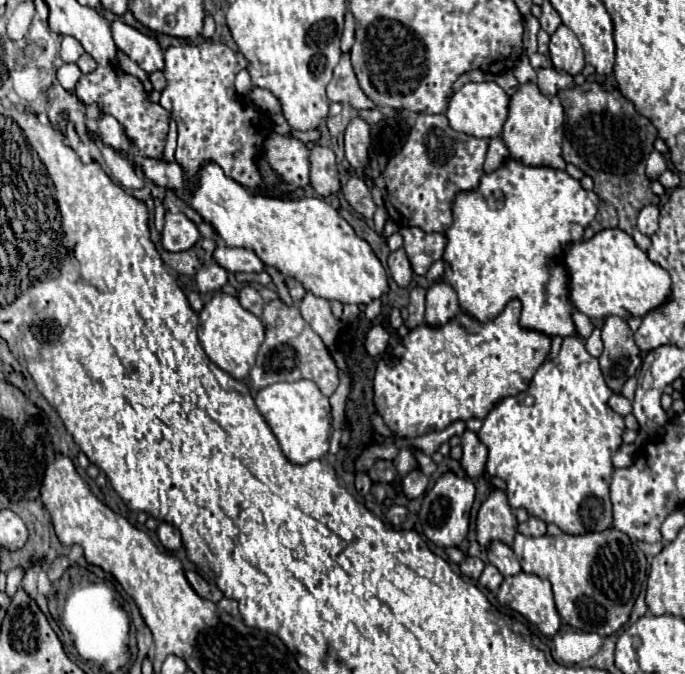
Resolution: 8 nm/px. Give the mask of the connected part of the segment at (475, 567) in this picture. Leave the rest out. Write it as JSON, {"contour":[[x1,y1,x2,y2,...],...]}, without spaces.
{"contour":[[466,558,462,564,460,564,460,572,464,574,464,576,468,576,470,580,478,580,480,578,480,574,482,574,482,570,484,570,484,562,480,560,480,558]]}

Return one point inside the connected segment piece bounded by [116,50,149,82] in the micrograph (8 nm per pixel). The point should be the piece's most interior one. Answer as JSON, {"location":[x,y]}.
{"location":[130,67]}

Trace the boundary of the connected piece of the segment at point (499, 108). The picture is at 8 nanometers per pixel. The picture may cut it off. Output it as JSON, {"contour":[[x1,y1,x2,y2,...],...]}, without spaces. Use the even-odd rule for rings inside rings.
{"contour":[[466,82,450,100,448,120,450,126,458,132,476,136,476,138,494,138,500,136,502,124,508,114,508,94,496,82]]}

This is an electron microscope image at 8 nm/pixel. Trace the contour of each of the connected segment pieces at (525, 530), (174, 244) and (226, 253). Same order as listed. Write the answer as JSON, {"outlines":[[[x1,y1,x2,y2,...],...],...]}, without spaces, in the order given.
{"outlines":[[[530,516,526,522,522,522,518,526,518,530,524,536,544,536,546,534,546,522,536,518,536,516]],[[166,212,164,230,162,230,164,250,168,250,168,252,188,250,196,244,198,238,200,238,198,226,192,220,188,220,182,212,178,212,178,214]],[[218,242,214,250,214,262,228,272,264,272,264,262,252,250,228,248,224,242]]]}

